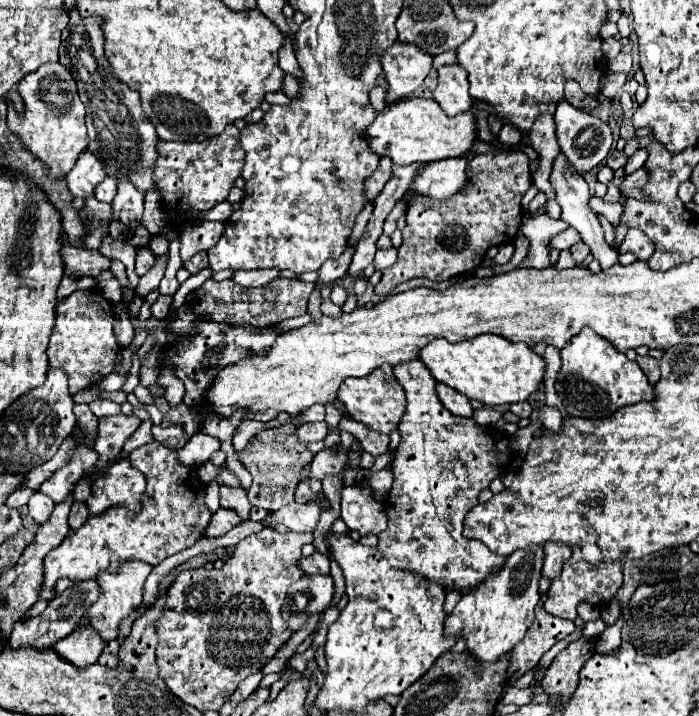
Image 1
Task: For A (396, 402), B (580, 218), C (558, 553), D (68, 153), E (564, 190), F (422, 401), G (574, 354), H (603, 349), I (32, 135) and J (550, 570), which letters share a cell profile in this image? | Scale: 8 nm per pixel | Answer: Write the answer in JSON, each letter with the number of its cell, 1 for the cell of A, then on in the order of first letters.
{"A":1,"B":2,"C":3,"D":4,"E":2,"F":5,"G":6,"H":6,"I":4,"J":3}

